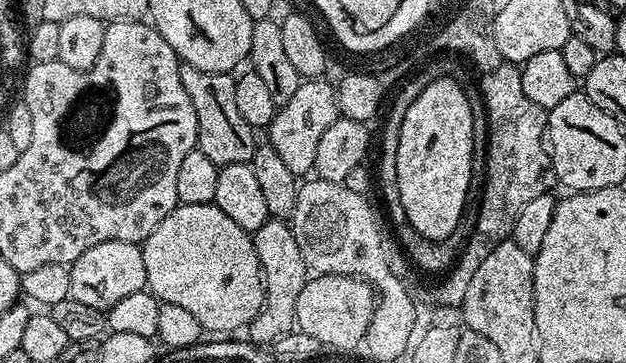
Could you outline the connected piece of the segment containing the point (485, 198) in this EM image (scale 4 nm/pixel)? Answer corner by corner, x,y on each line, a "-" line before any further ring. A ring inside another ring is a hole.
501,61
479,79
480,94
484,97
488,117
488,153
485,178
480,198
480,211
470,226
470,233
455,263
479,268
498,248
509,241
514,220
529,200
541,193
540,181
546,174
546,112
522,92
520,66
-
484,194
484,195
483,195

